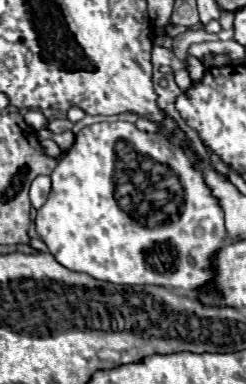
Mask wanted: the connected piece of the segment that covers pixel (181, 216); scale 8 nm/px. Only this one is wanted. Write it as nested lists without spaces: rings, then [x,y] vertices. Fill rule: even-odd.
[[[101,121],[101,123],[93,123],[89,127],[83,127],[79,131],[79,135],[75,135],[75,143],[73,147],[61,155],[55,171],[51,173],[51,193],[47,203],[37,211],[37,233],[39,237],[45,241],[45,245],[49,247],[49,251],[53,253],[53,257],[65,265],[71,271],[81,271],[87,273],[95,279],[101,281],[109,281],[109,283],[127,283],[127,285],[163,285],[163,287],[173,287],[173,289],[183,289],[185,293],[197,293],[201,297],[207,299],[219,299],[219,291],[215,287],[215,255],[219,253],[219,249],[223,247],[227,229],[225,229],[225,219],[223,219],[223,209],[219,207],[219,199],[215,199],[215,195],[211,195],[211,189],[207,187],[201,169],[195,167],[195,161],[171,139],[167,139],[161,133],[149,135],[145,131],[139,131],[133,123],[127,121]],[[117,189],[131,189],[133,193],[129,197],[129,193],[125,191],[117,191]]]

